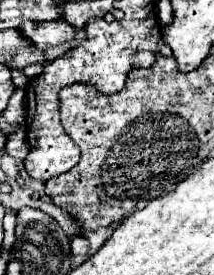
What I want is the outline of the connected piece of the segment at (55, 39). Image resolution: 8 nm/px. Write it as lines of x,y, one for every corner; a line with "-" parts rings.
65,20
23,22
19,26
19,30
41,50
47,50
51,46
61,46
61,44
71,44
75,48
75,46
79,46
81,40
85,40
85,28
75,30

